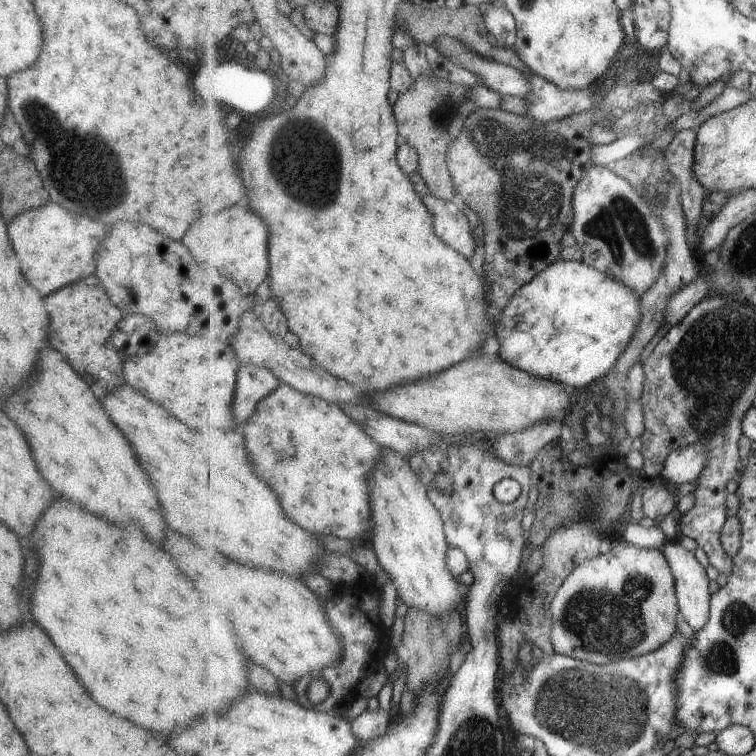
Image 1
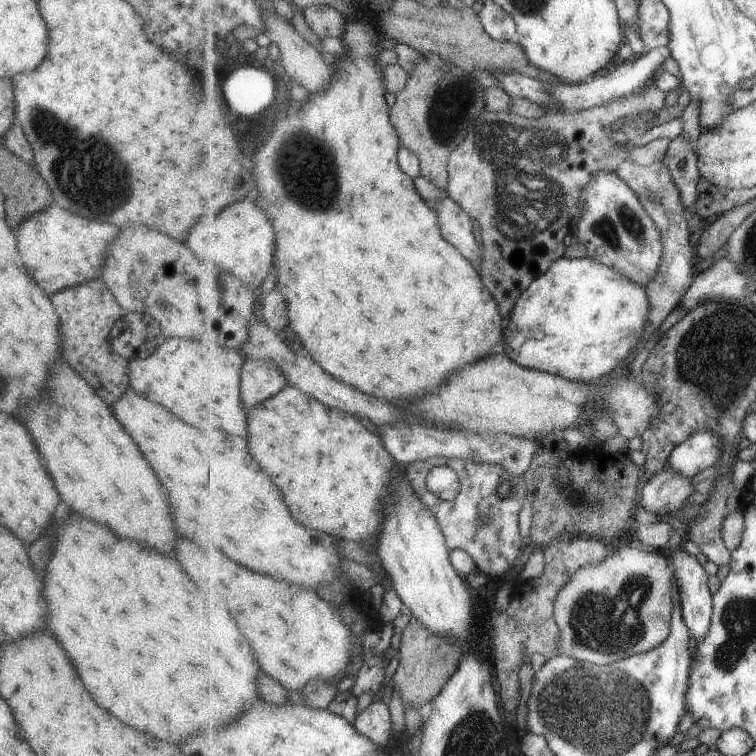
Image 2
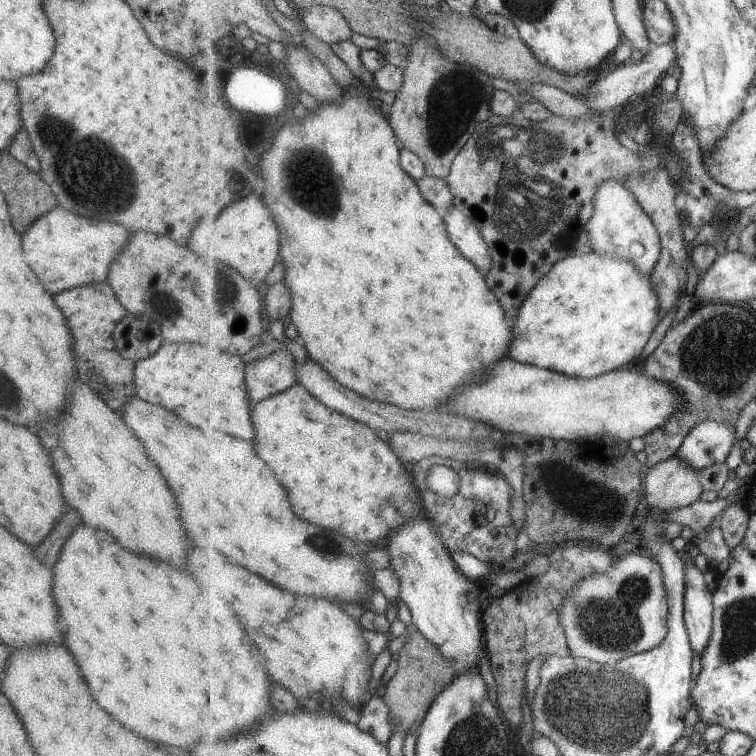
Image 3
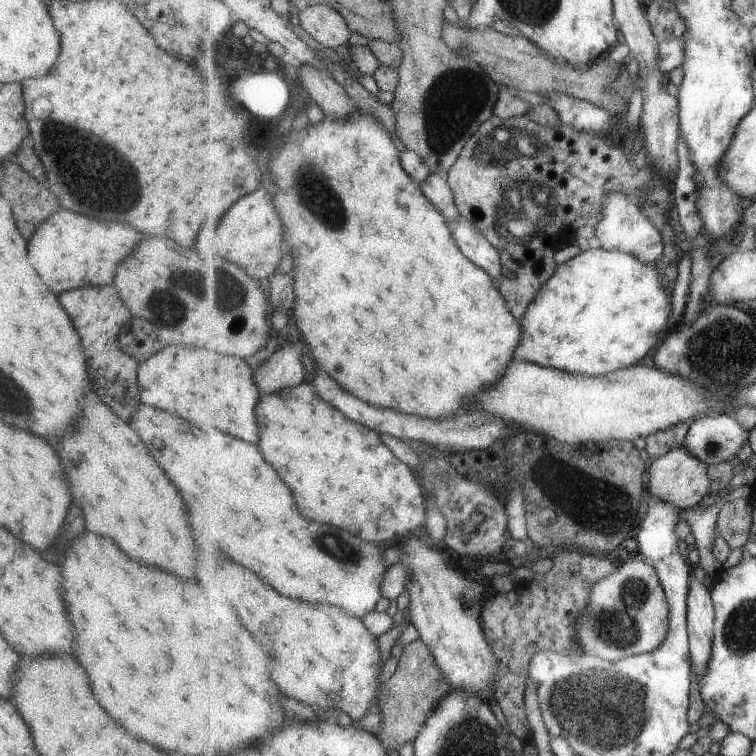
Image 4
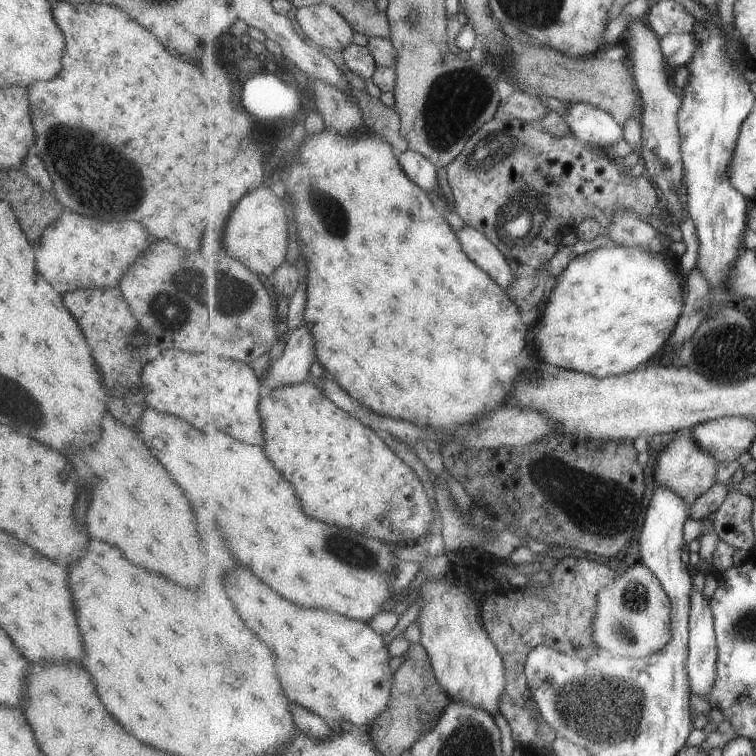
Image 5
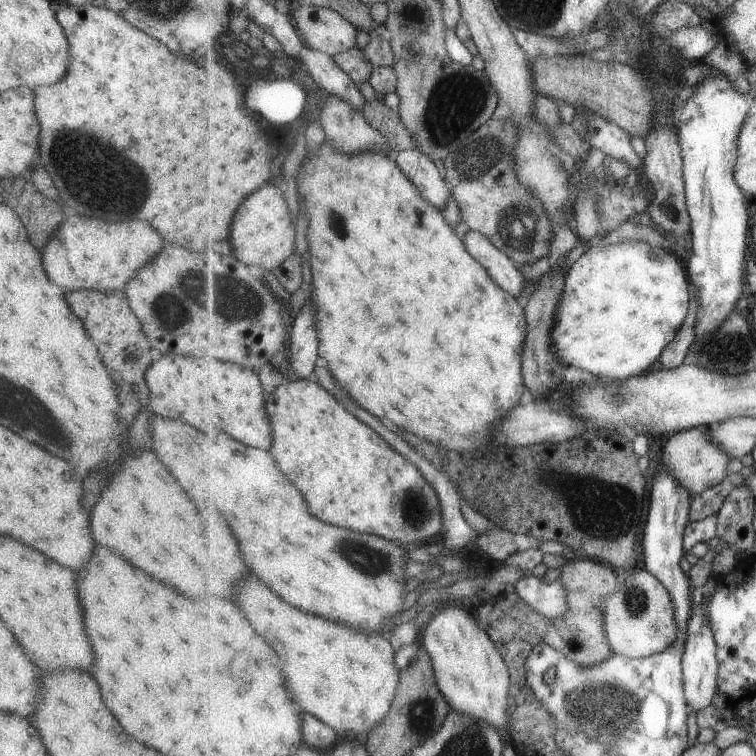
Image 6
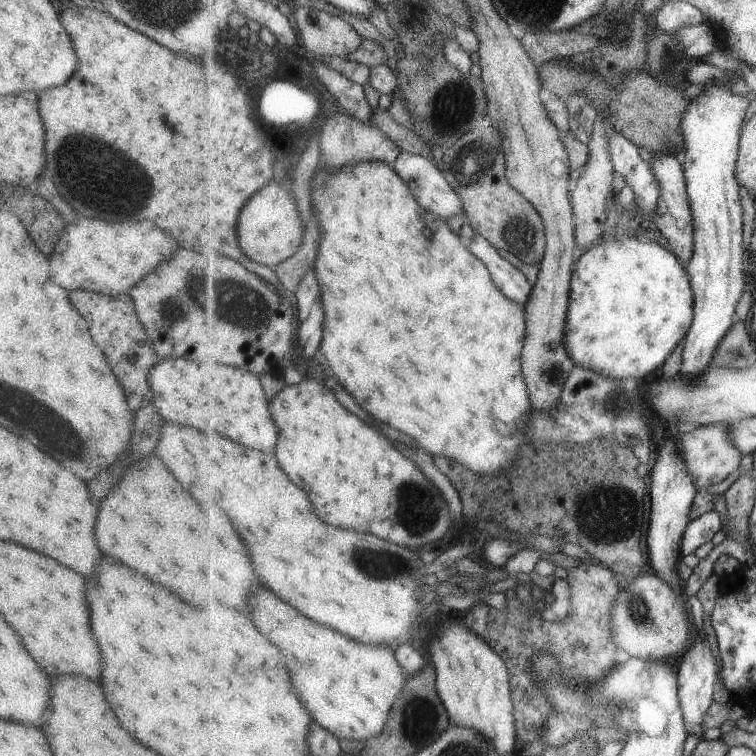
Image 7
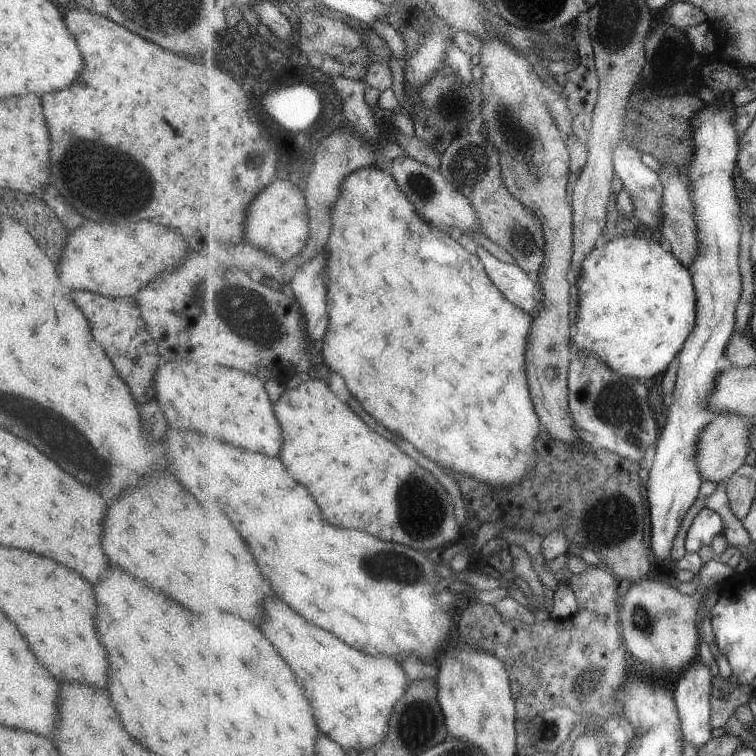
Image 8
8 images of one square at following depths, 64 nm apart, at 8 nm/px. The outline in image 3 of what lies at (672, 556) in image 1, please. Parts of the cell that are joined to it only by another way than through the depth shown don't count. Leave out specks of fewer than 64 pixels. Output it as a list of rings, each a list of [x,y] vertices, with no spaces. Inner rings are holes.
[[[685,556],[685,622],[693,650],[699,657],[709,646],[714,626],[713,593],[707,588],[704,574]]]

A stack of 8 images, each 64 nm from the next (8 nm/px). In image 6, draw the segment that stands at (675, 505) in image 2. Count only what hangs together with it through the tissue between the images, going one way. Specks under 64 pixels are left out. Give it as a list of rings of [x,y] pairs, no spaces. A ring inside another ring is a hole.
[[[699,425],[697,428],[676,432],[664,444],[661,449],[662,469],[674,474],[681,486],[685,486],[694,497],[727,479],[727,470],[734,458],[713,444],[713,438],[709,438],[709,427]]]

